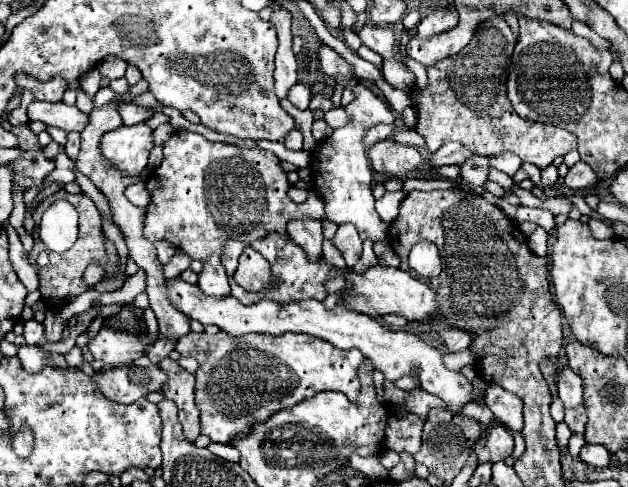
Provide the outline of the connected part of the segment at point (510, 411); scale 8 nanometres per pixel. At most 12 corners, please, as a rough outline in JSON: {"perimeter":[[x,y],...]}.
{"perimeter":[[493,384],[485,404],[511,430],[523,428],[523,400]]}

